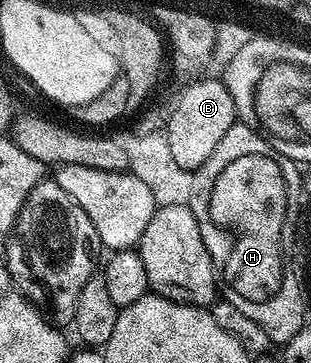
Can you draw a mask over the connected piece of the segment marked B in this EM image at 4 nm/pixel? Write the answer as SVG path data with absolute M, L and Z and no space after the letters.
M220 77L198 78L186 86L189 87L178 96L173 111L168 111L163 132L167 136L167 145L171 147L171 157L179 163L179 168L192 172L205 163L211 152L215 152L219 140L223 140L227 128L238 121L238 116L231 92L227 92Z

